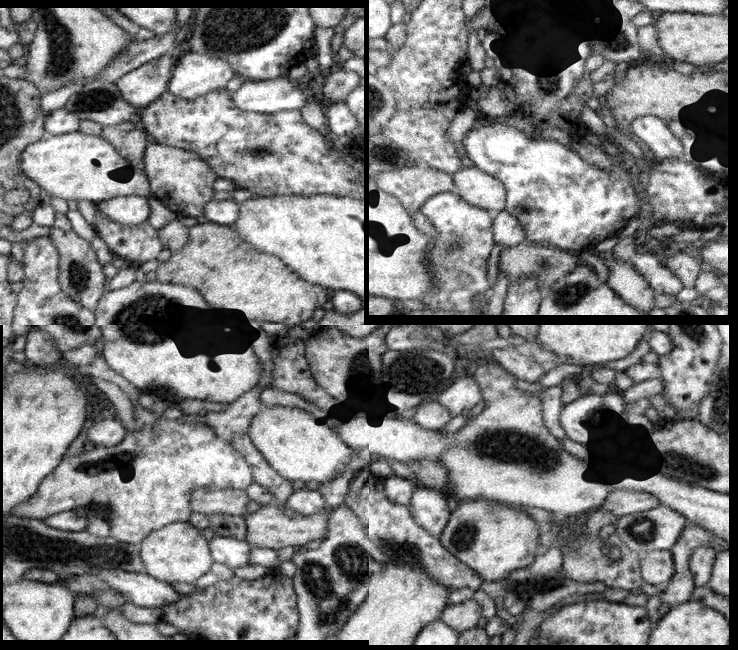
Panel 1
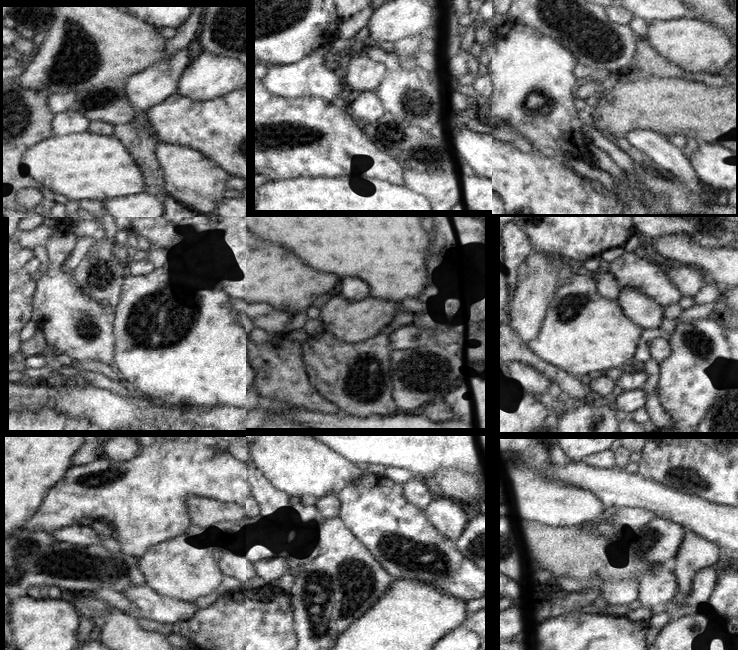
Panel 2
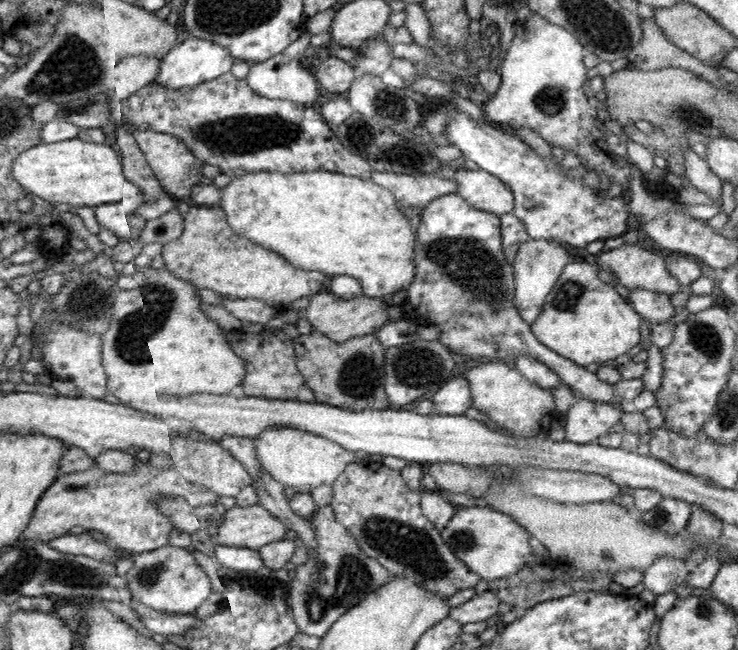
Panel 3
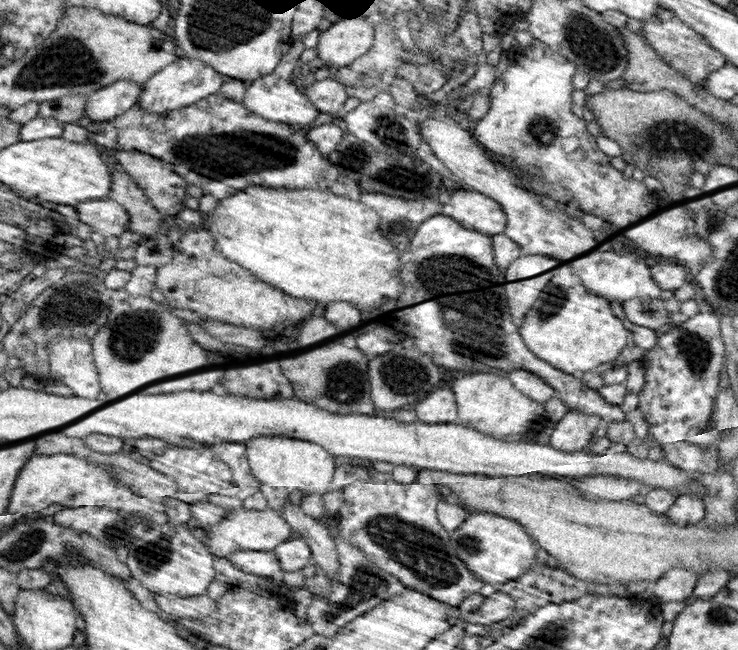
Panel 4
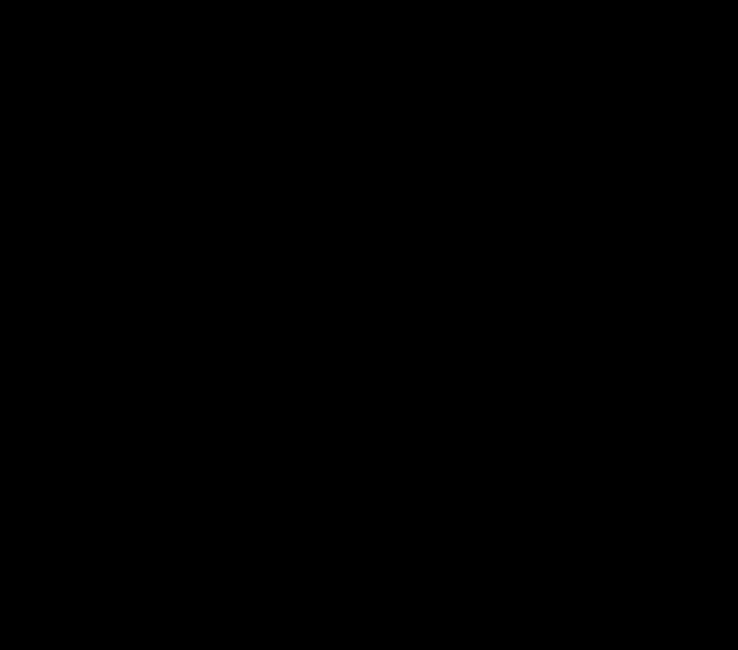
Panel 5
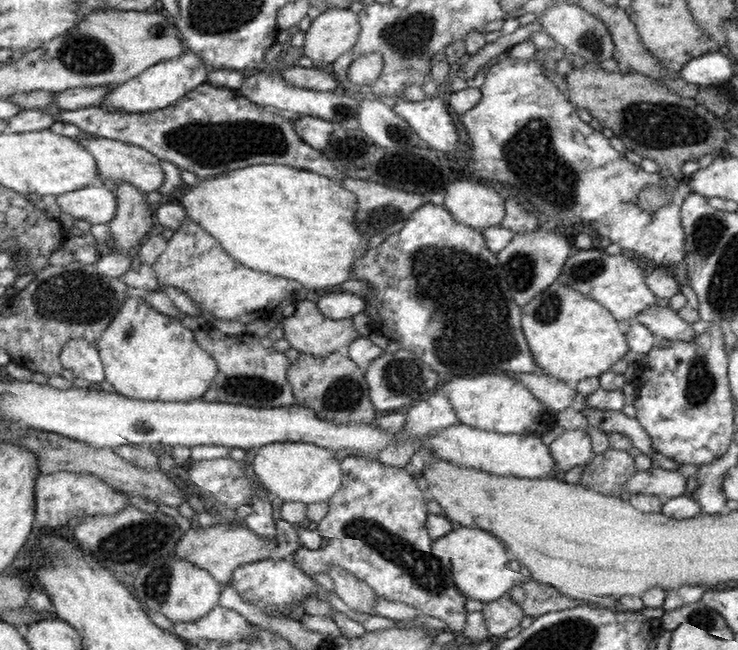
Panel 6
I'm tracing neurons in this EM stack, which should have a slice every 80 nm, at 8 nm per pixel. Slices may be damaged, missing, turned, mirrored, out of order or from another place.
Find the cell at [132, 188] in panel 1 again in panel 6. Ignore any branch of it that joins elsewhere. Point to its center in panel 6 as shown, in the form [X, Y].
[33, 164]

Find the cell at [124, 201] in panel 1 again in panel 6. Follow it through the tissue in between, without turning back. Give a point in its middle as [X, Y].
[94, 206]

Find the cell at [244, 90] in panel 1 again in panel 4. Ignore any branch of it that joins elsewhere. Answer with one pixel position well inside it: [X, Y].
[275, 98]

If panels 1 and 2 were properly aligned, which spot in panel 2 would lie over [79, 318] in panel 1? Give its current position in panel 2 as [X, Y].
[98, 306]

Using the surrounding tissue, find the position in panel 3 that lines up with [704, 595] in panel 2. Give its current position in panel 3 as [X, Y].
[709, 577]

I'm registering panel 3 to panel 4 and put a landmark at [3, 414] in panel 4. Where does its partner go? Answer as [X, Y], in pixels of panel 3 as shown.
[12, 414]

